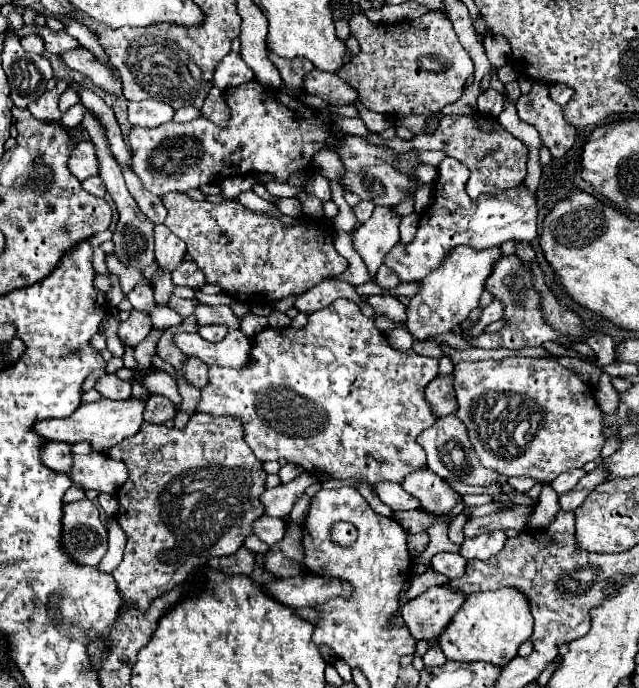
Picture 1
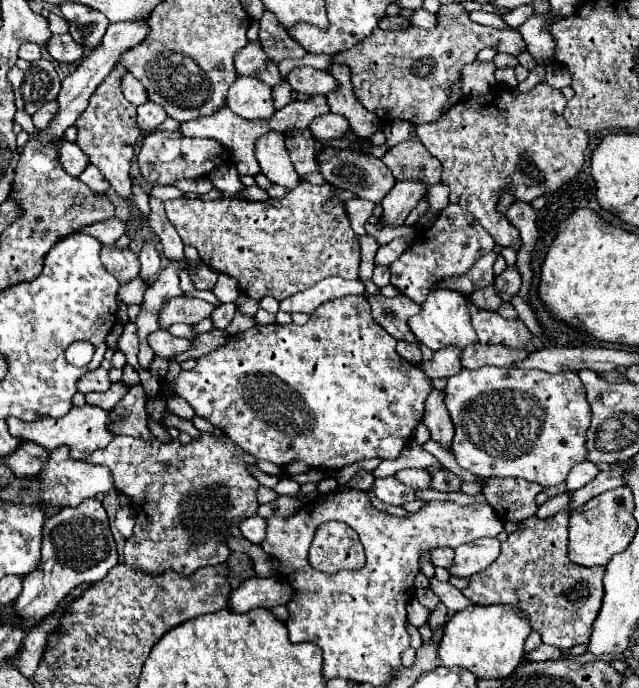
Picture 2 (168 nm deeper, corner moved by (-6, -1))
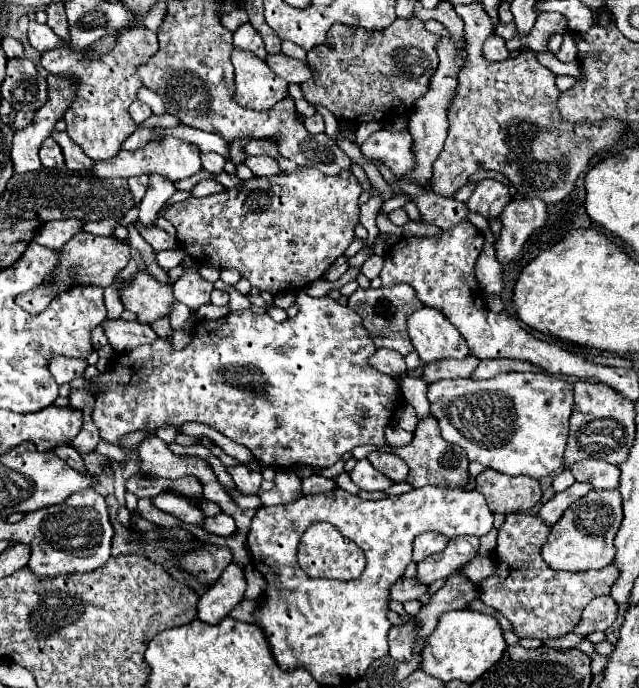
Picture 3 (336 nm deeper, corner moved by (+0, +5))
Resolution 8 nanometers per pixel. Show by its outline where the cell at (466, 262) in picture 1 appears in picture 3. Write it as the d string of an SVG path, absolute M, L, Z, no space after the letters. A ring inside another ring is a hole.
M423 306L417 310L407 320L407 332L415 350L425 362L465 358L469 354L465 338L439 308Z

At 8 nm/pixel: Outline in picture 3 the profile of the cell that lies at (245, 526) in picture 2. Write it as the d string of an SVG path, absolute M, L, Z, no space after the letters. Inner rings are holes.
M225 512L207 518L203 528L205 528L207 532L211 532L211 534L219 534L219 536L231 536L231 534L237 530L235 520L233 520L229 514L225 514Z

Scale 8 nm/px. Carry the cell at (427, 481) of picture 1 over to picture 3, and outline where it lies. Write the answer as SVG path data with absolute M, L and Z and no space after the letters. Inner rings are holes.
M371 452L367 460L385 476L389 476L393 482L405 482L409 476L409 466L397 458L395 454L385 454L385 452Z

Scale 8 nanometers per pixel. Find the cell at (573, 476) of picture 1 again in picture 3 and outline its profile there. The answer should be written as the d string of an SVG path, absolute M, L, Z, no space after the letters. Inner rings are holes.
M585 458L575 462L569 468L575 476L577 482L591 482L595 490L605 490L605 488L617 488L619 486L619 470L613 464Z

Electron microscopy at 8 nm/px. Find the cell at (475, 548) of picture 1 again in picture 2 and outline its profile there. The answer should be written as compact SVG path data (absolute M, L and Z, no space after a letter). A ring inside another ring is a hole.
M479 538L455 548L453 566L449 568L449 572L451 576L457 576L457 578L471 578L473 574L493 564L497 556L499 556L499 540Z

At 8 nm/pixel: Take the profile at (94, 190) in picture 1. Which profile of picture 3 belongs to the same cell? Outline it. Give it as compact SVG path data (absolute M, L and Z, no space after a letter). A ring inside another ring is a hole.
M55 132L51 134L63 148L65 164L69 170L79 170L79 172L91 172L93 170L93 160L67 136L67 132Z

